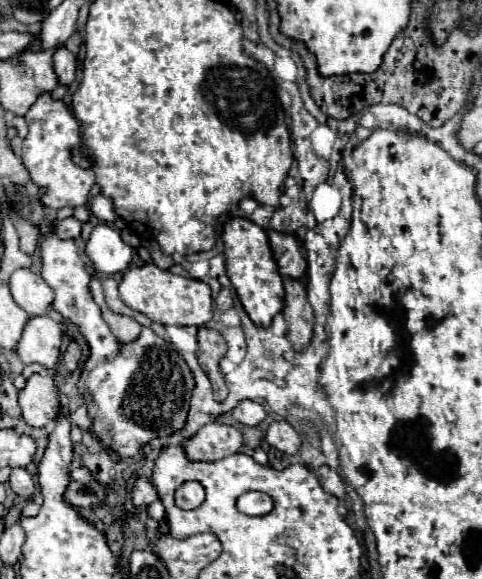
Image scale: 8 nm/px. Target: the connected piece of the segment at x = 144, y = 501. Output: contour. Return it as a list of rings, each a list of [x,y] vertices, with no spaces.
[[[141,477],[141,479],[137,479],[137,483],[135,483],[133,491],[131,491],[131,499],[133,499],[133,503],[137,507],[147,507],[157,499],[157,491],[155,491],[155,487],[153,487],[153,483],[149,479]]]

